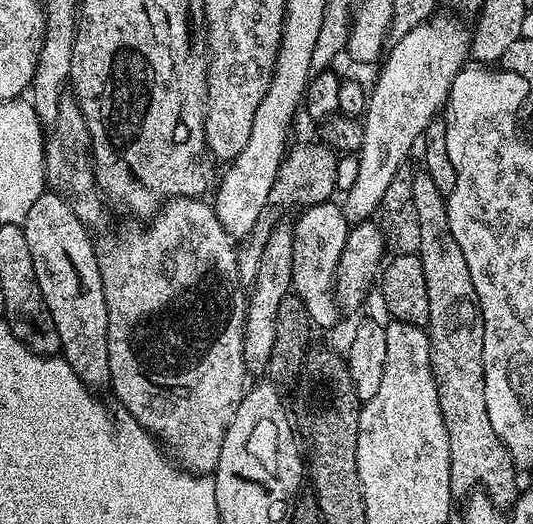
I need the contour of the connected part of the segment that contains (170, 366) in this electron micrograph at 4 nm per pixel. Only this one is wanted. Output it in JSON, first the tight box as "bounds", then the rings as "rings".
{"bounds":[94,196,248,474],"rings":[[[176,196],[166,201],[162,205],[160,211],[149,221],[151,223],[146,229],[141,232],[138,228],[122,228],[119,232],[110,232],[107,236],[97,237],[94,253],[98,255],[98,269],[100,270],[100,278],[102,279],[102,289],[104,290],[104,302],[108,306],[108,338],[106,345],[108,346],[108,366],[110,367],[110,382],[109,387],[114,388],[114,396],[123,404],[125,415],[130,416],[144,431],[150,433],[155,440],[161,442],[167,449],[171,448],[173,459],[177,461],[181,467],[185,468],[187,472],[195,474],[210,474],[213,473],[214,467],[218,464],[220,458],[220,446],[224,446],[224,434],[228,430],[228,426],[232,422],[232,418],[236,414],[236,410],[242,401],[242,393],[248,387],[248,369],[244,362],[244,354],[242,353],[242,328],[246,324],[246,305],[240,299],[234,297],[234,288],[238,284],[238,255],[236,253],[236,244],[229,234],[224,230],[224,226],[218,220],[218,216],[214,213],[213,207],[205,199],[195,198],[193,196]]]}

